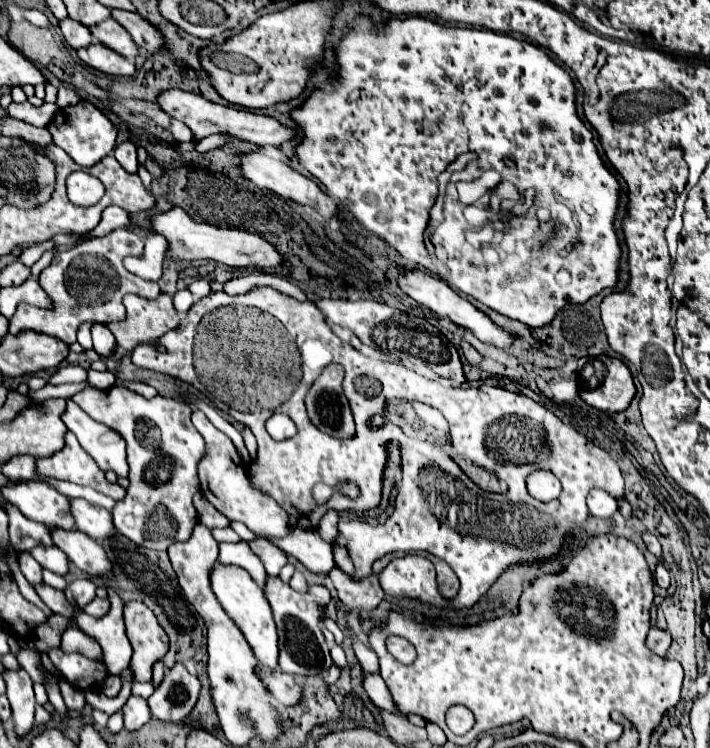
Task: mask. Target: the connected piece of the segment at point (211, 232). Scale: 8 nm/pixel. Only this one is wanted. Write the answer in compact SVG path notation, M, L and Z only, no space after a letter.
M174 207L168 213L156 215L152 221L156 233L164 235L170 241L170 257L174 261L186 259L214 259L222 265L228 267L256 267L256 269L282 269L286 267L284 257L280 251L268 243L264 237L256 233L248 233L242 229L224 229L224 227L214 227L208 223L196 223L188 217L188 213L182 207Z

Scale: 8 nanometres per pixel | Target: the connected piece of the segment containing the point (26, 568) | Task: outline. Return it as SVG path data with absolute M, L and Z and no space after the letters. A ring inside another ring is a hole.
M20 551L18 555L20 561L20 569L24 573L24 577L34 585L34 583L42 583L42 567L40 563L28 553L28 551Z

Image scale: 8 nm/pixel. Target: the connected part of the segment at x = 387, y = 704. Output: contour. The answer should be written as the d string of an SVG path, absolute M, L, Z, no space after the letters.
M364 675L364 689L366 689L368 697L374 701L374 705L378 705L380 709L384 709L388 713L406 717L404 713L400 713L400 709L396 709L396 703L392 701L392 695L388 693L384 679L380 675Z

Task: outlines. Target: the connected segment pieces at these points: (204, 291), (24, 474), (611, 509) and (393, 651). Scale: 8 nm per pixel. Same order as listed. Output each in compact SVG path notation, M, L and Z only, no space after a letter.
M198 279L198 281L194 281L194 283L192 283L188 289L192 291L194 299L198 301L198 299L206 297L206 295L212 291L212 281L208 281L208 279Z
M20 455L13 457L2 466L2 473L11 479L38 479L36 472L35 458L29 455Z
M592 489L588 493L588 511L594 517L606 519L606 517L612 517L618 511L618 505L616 505L616 499L612 495L608 495L606 491Z
M390 636L386 641L388 652L404 665L410 665L416 659L416 649L405 638Z

